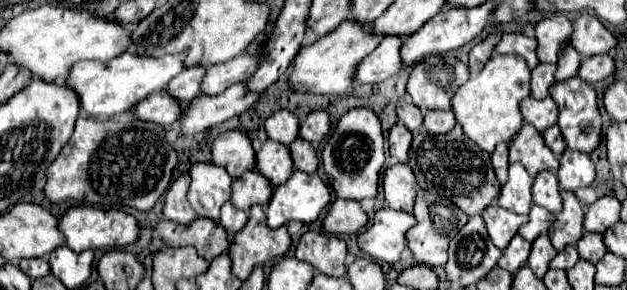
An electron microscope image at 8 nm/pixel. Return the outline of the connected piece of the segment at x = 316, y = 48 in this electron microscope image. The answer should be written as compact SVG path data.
M345 19L333 33L319 37L315 43L303 47L295 61L291 73L291 87L299 93L329 93L329 95L345 95L355 83L355 69L357 65L375 51L375 47L383 41L385 35L371 33L369 25L363 25L355 19Z

